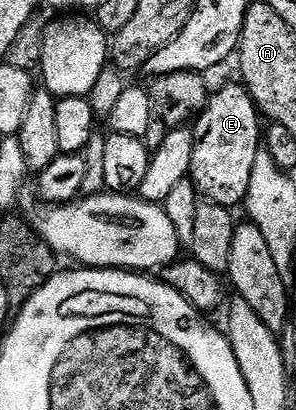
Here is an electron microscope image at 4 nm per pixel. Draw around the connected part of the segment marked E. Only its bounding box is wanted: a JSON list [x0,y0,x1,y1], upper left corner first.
[188,82,262,209]

